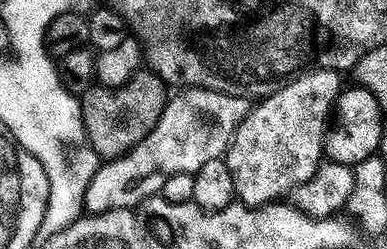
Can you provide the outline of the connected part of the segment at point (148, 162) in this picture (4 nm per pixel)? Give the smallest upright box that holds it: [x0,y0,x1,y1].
[82,86,249,214]

